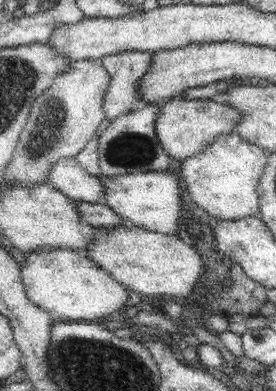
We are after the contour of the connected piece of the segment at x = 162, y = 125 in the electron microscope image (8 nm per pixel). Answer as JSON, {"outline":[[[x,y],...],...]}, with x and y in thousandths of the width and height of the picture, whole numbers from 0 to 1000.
{"outline":[[[627,251],[609,263],[583,263],[583,286],[576,286],[562,330],[569,330],[569,350],[598,389],[641,409],[634,417],[649,417],[692,399],[736,394],[750,384],[750,373],[764,373],[779,363],[779,353],[851,340],[851,327],[873,317],[873,302],[880,302],[880,284],[866,284],[815,258]]]}

